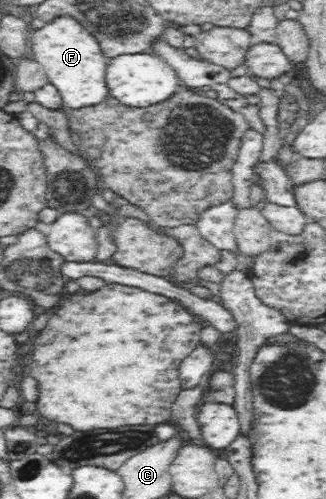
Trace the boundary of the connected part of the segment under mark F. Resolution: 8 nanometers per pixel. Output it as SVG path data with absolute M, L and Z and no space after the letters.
M63 16L46 23L38 30L30 30L29 42L31 47L28 55L41 64L49 84L59 92L59 109L65 111L88 108L104 102L110 96L106 82L109 60L103 56L95 38L77 20L73 20L71 16Z

